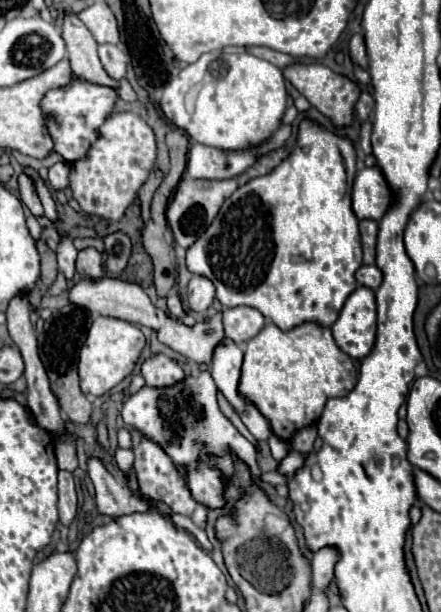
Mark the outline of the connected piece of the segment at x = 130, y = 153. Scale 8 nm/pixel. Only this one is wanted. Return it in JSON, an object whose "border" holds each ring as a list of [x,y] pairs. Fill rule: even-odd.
{"border":[[[113,113],[97,131],[97,141],[91,143],[87,155],[71,163],[69,185],[81,211],[103,219],[119,221],[125,209],[137,197],[139,187],[145,183],[155,165],[155,135],[151,127],[135,113]]]}

